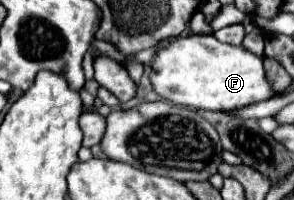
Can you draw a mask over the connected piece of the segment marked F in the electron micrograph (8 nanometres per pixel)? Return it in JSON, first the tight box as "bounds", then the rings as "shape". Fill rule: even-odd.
{"bounds":[152,35,274,111],"shape":[[[188,35],[168,41],[152,59],[152,89],[166,101],[206,111],[230,111],[274,97],[262,69],[262,57],[220,43],[214,35]]]}

